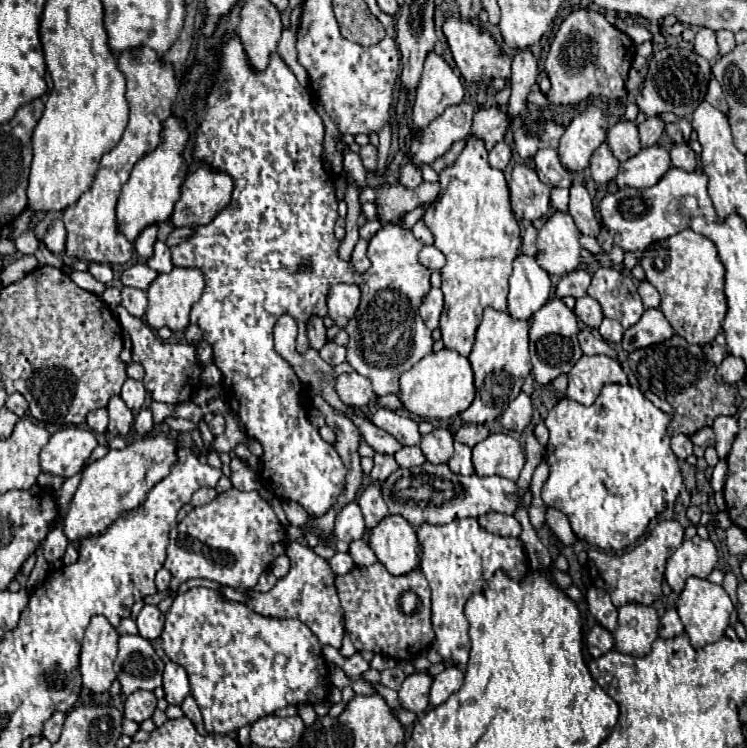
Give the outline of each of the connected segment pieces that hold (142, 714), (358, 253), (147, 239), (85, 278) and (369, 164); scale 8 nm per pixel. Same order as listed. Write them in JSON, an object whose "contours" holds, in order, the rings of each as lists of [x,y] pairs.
{"contours":[[[[134,691],[126,697],[124,703],[124,717],[136,723],[142,723],[152,717],[156,709],[156,697],[152,691]]],[[[360,239],[354,247],[354,253],[352,253],[352,267],[356,273],[364,273],[368,267],[370,267],[370,259],[366,257],[366,247],[368,243],[364,239]]],[[[150,225],[146,227],[140,237],[134,241],[134,249],[138,253],[138,257],[142,261],[148,261],[152,257],[152,251],[154,251],[154,243],[156,243],[156,233],[158,233],[158,225]]],[[[62,265],[60,269],[62,269],[64,273],[68,273],[68,275],[70,275],[70,279],[72,279],[78,287],[82,287],[82,289],[86,289],[86,291],[90,291],[90,293],[102,295],[102,291],[106,289],[106,285],[104,285],[104,283],[100,283],[100,281],[96,281],[90,273],[80,273],[80,271],[74,271],[70,265]]],[[[364,145],[360,149],[360,159],[362,159],[366,171],[370,171],[370,173],[376,169],[376,153],[378,153],[378,149],[374,145]]]]}

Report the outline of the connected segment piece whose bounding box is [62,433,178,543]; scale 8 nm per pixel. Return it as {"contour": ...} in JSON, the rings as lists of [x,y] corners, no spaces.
{"contour":[[[166,433],[146,435],[136,439],[126,449],[110,449],[102,459],[96,459],[94,463],[86,465],[82,469],[82,483],[78,485],[68,513],[62,519],[62,529],[68,541],[82,541],[86,537],[102,535],[124,511],[136,509],[140,503],[144,503],[148,491],[164,479],[172,465],[176,463],[176,449],[178,445],[172,443],[172,437]]]}

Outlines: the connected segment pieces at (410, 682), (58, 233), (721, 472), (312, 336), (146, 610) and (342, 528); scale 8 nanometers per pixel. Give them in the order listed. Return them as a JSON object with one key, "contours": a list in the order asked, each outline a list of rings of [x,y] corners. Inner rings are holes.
{"contours":[[[[414,673],[406,677],[398,691],[398,703],[402,709],[412,711],[416,715],[428,711],[428,693],[432,679],[426,673]]],[[[58,219],[58,221],[54,221],[54,223],[48,227],[48,231],[46,231],[46,235],[44,235],[42,243],[44,243],[44,245],[46,245],[54,255],[64,253],[66,229],[64,229],[64,223],[62,223],[60,219]]],[[[720,459],[712,471],[712,477],[710,477],[710,487],[714,491],[722,491],[724,487],[724,481],[726,481],[726,473],[728,473],[728,465],[726,465],[726,459]]],[[[312,315],[312,319],[308,319],[308,339],[314,349],[320,349],[326,343],[326,327],[322,323],[322,317]]],[[[144,605],[136,623],[144,639],[158,639],[164,629],[164,615],[158,611],[156,605]]],[[[348,503],[336,517],[336,525],[334,525],[334,537],[346,543],[352,543],[356,539],[360,539],[366,533],[364,527],[364,519],[362,519],[362,511],[358,507],[358,503]]]]}

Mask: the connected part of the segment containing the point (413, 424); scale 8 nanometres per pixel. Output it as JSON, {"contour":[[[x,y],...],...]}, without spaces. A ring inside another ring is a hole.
{"contour":[[[380,407],[372,415],[372,423],[376,427],[384,429],[386,433],[390,433],[392,437],[396,437],[402,445],[418,445],[420,443],[420,437],[418,437],[418,421],[414,421],[410,415],[402,415],[398,411]]]}

